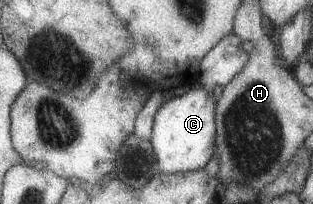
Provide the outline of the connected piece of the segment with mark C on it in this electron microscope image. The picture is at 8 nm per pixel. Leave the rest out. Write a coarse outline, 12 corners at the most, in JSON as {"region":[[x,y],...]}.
{"region":[[199,81],[162,103],[149,139],[160,172],[205,167],[215,107]]}

